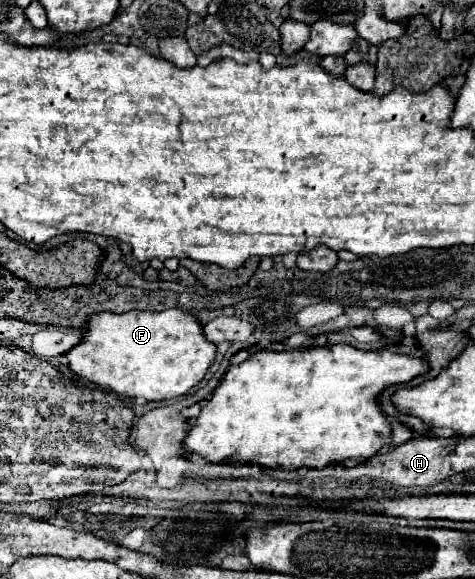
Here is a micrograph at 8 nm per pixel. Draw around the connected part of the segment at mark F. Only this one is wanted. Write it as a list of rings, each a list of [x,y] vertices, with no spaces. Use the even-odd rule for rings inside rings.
[[[178,308],[164,312],[140,312],[140,310],[130,310],[124,314],[100,312],[92,314],[92,318],[88,318],[86,324],[88,326],[82,334],[82,340],[72,350],[68,350],[66,356],[68,368],[82,380],[88,380],[96,386],[102,386],[122,396],[144,398],[146,402],[160,402],[184,396],[204,378],[216,354],[216,346],[208,342],[202,334],[202,324],[192,314],[182,312]]]

